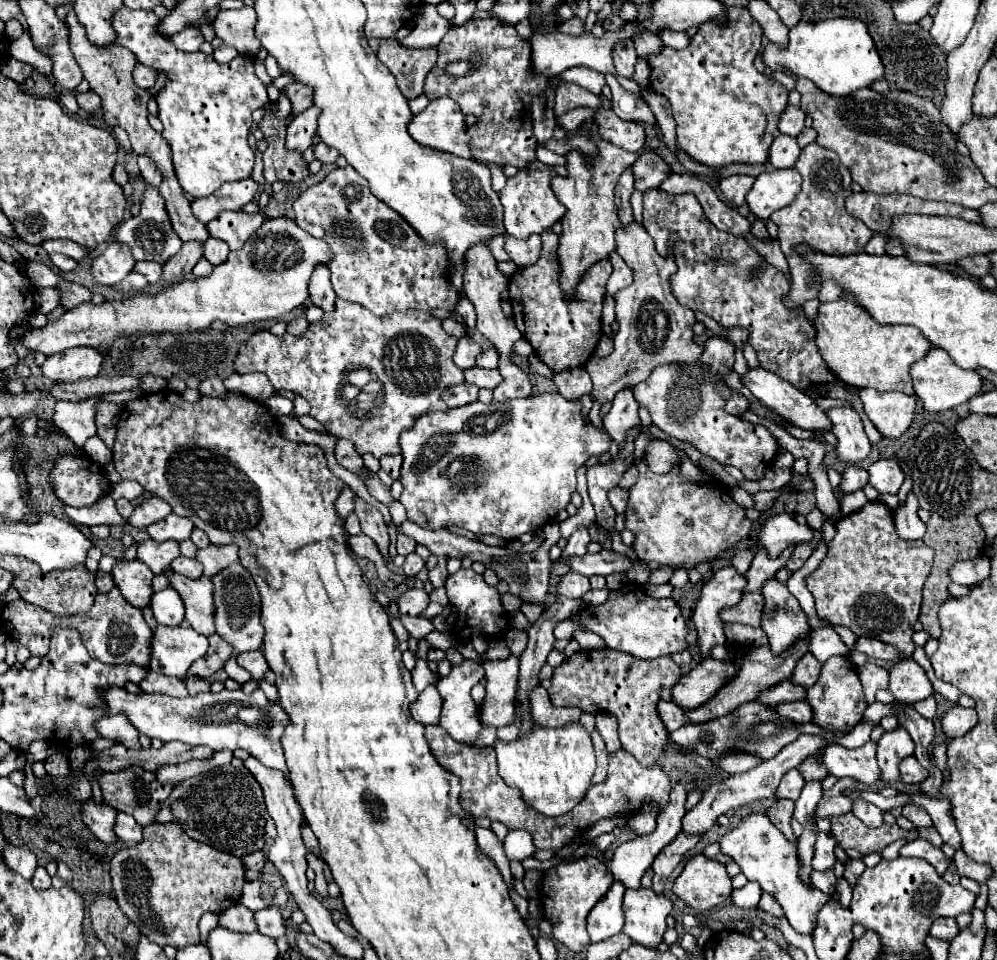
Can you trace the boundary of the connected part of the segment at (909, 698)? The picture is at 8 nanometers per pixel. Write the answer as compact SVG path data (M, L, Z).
M910 657L900 659L890 669L890 693L898 703L916 703L934 693L932 683L928 681L924 669Z

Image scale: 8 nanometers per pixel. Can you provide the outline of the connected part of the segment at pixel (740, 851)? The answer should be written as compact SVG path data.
M752 813L746 819L742 819L736 829L720 837L720 849L724 855L730 855L736 861L736 865L748 877L748 881L756 881L764 893L770 893L782 905L786 919L798 933L812 935L812 931L816 929L816 915L830 901L830 897L818 889L808 889L804 887L804 883L800 883L800 879L796 877L796 843L788 841L770 823L766 813Z

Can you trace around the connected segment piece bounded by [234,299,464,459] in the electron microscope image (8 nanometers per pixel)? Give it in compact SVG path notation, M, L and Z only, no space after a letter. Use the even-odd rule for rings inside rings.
M338 299L336 311L332 315L324 313L322 321L312 323L302 337L294 337L288 333L276 337L270 331L254 333L246 343L242 343L234 367L238 373L262 371L272 381L274 389L286 389L302 395L312 407L310 417L318 419L338 439L350 439L360 453L372 453L380 459L382 455L400 453L398 437L404 429L412 429L418 417L422 417L424 413L448 409L444 407L444 403L440 403L442 391L454 383L464 381L464 371L458 369L452 361L456 343L458 339L446 335L446 331L442 329L442 321L430 313L396 311L384 317L376 317L358 303ZM358 369L366 369L370 373L368 383L358 387L368 395L368 399L346 399L346 383L354 385L350 381L350 373Z

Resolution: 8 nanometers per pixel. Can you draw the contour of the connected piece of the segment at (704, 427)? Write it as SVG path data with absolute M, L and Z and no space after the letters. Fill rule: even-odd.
M712 337L698 359L698 365L690 367L684 363L656 367L644 383L634 387L634 397L644 405L654 425L668 437L686 441L700 453L716 459L722 465L734 465L744 473L748 481L760 481L778 451L778 443L772 433L762 425L752 425L750 421L730 415L724 411L724 399L716 393L716 381L726 381L734 365L736 347L720 337ZM700 367L708 367L708 377L702 377Z

